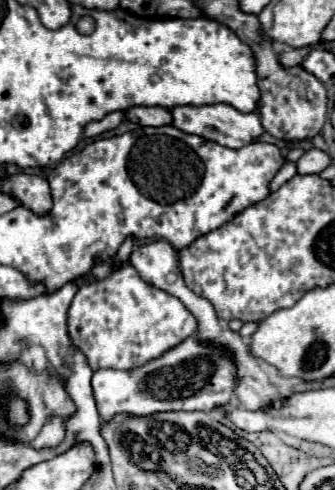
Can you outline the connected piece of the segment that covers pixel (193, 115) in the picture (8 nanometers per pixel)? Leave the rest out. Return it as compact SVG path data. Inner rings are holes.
M211 104L211 106L177 106L171 110L173 126L195 136L203 136L205 140L217 142L225 148L243 148L255 142L263 134L263 126L259 114L255 112L239 112L229 104Z

